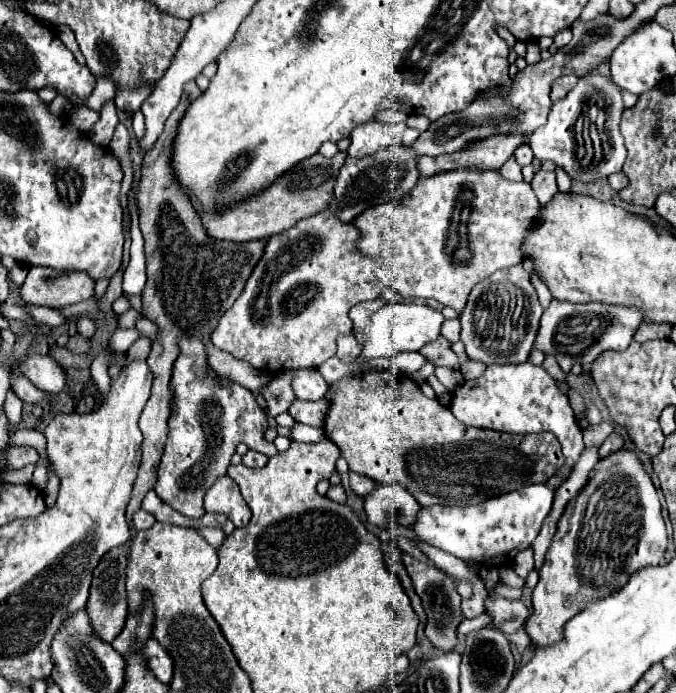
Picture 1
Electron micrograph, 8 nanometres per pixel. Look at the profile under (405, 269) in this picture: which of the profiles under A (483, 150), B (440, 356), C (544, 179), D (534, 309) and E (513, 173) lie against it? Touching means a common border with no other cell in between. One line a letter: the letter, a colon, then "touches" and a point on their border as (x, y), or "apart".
A: touches (470, 169)
B: apart
C: touches (535, 196)
D: touches (483, 280)
E: touches (508, 179)

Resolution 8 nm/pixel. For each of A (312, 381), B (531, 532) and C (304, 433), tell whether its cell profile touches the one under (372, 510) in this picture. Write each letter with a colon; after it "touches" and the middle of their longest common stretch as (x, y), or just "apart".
A: apart
B: touches (417, 518)
C: apart

